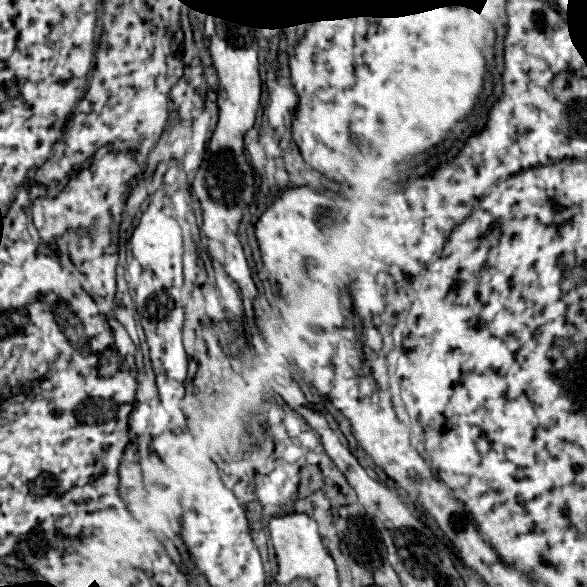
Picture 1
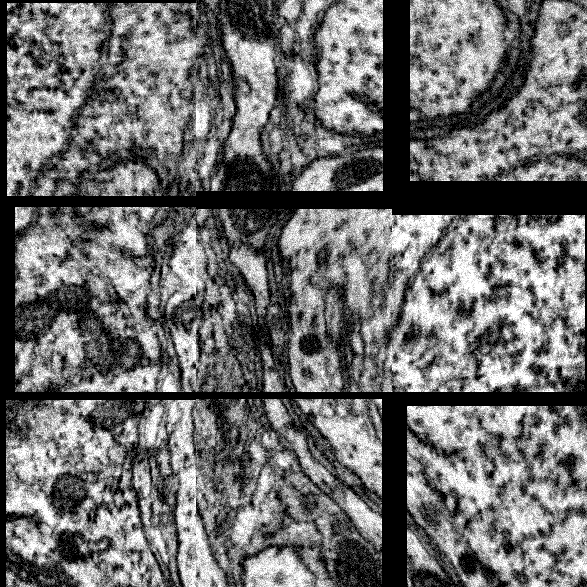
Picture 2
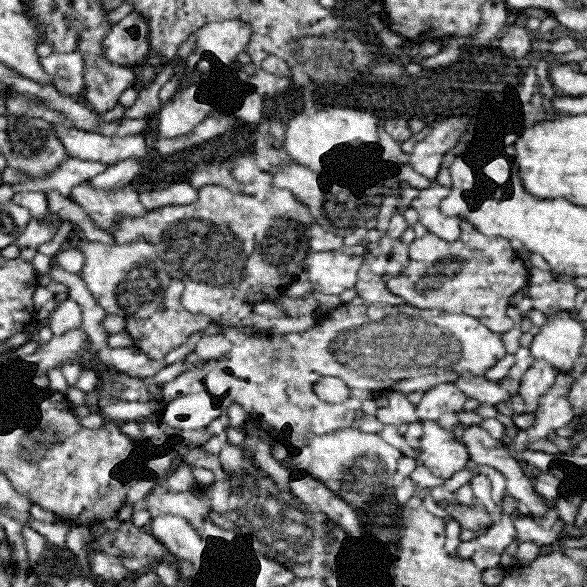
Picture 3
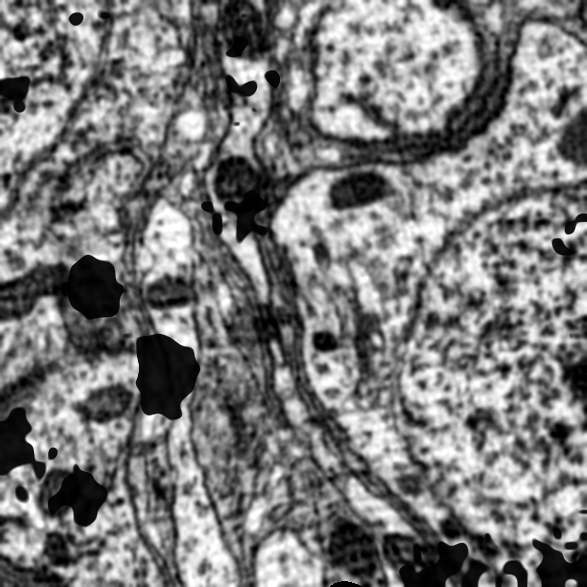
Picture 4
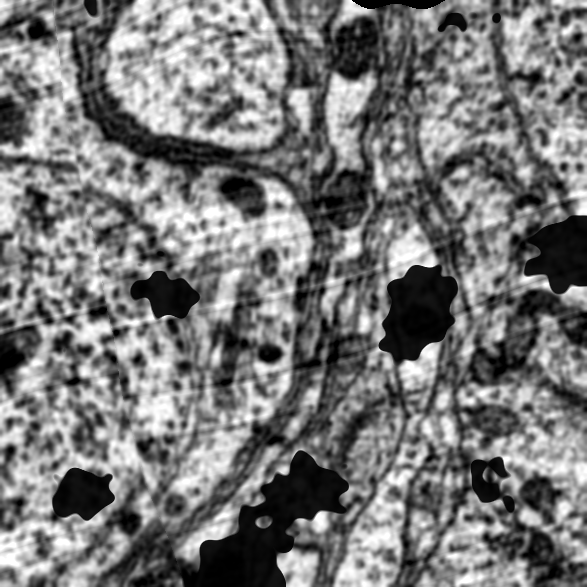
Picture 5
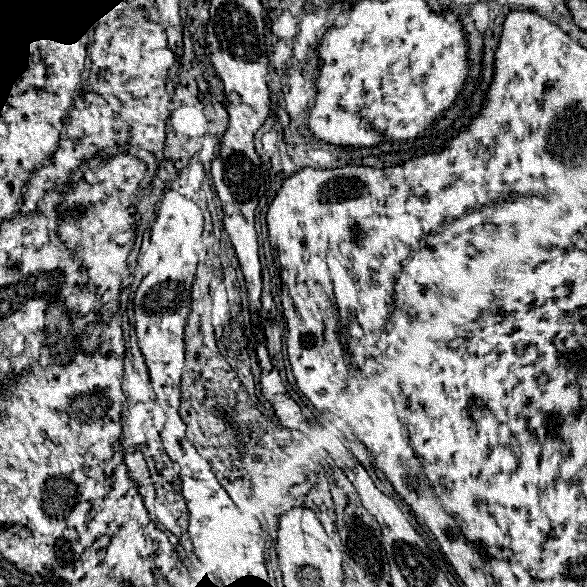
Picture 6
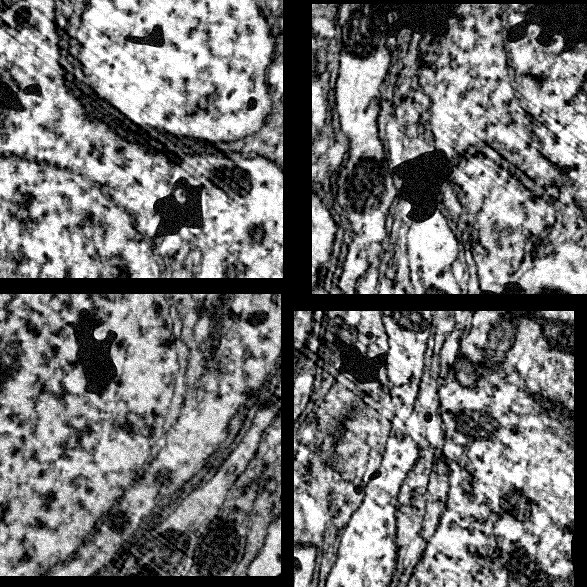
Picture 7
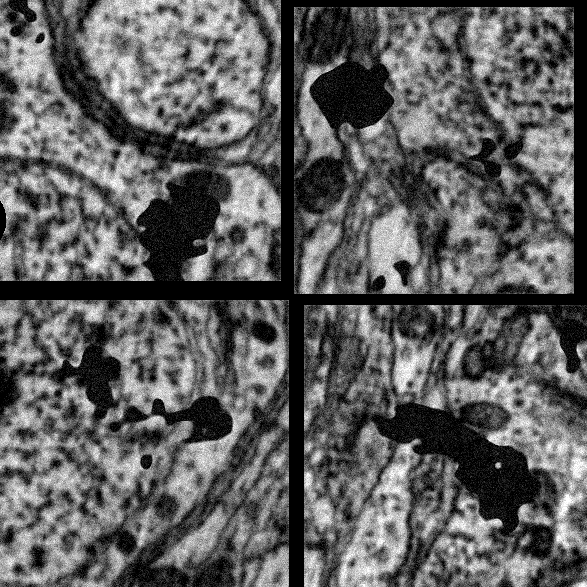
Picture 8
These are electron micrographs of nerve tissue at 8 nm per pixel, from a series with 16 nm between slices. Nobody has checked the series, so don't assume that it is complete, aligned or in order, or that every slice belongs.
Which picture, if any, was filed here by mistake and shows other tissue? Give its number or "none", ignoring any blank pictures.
3

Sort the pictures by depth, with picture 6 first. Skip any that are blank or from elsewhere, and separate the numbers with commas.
6, 4, 2, 8, 5, 7, 1

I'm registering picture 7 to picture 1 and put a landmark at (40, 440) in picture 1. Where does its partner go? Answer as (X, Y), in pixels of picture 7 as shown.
(528, 458)

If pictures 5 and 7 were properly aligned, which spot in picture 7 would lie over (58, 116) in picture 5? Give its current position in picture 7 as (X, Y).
(44, 109)

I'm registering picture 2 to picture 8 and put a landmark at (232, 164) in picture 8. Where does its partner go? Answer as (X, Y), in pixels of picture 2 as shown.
(331, 156)

